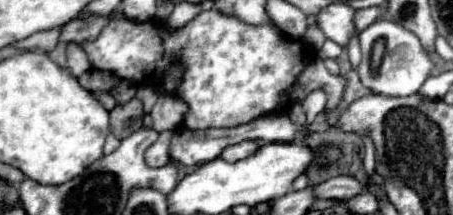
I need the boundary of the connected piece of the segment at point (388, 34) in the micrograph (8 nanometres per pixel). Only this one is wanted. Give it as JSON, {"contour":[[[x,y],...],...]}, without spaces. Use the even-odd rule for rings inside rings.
{"contour":[[[377,20],[373,22],[369,28],[365,28],[359,34],[359,42],[361,42],[361,64],[357,66],[361,84],[365,88],[369,88],[373,94],[383,94],[383,96],[409,96],[419,92],[419,88],[423,86],[423,82],[429,78],[429,72],[433,68],[431,56],[421,48],[417,36],[413,36],[413,32],[409,32],[407,28],[401,28],[401,24],[393,22],[393,20]],[[381,40],[385,46],[385,54],[381,58],[381,66],[377,72],[371,70],[371,50],[373,44]]]}

